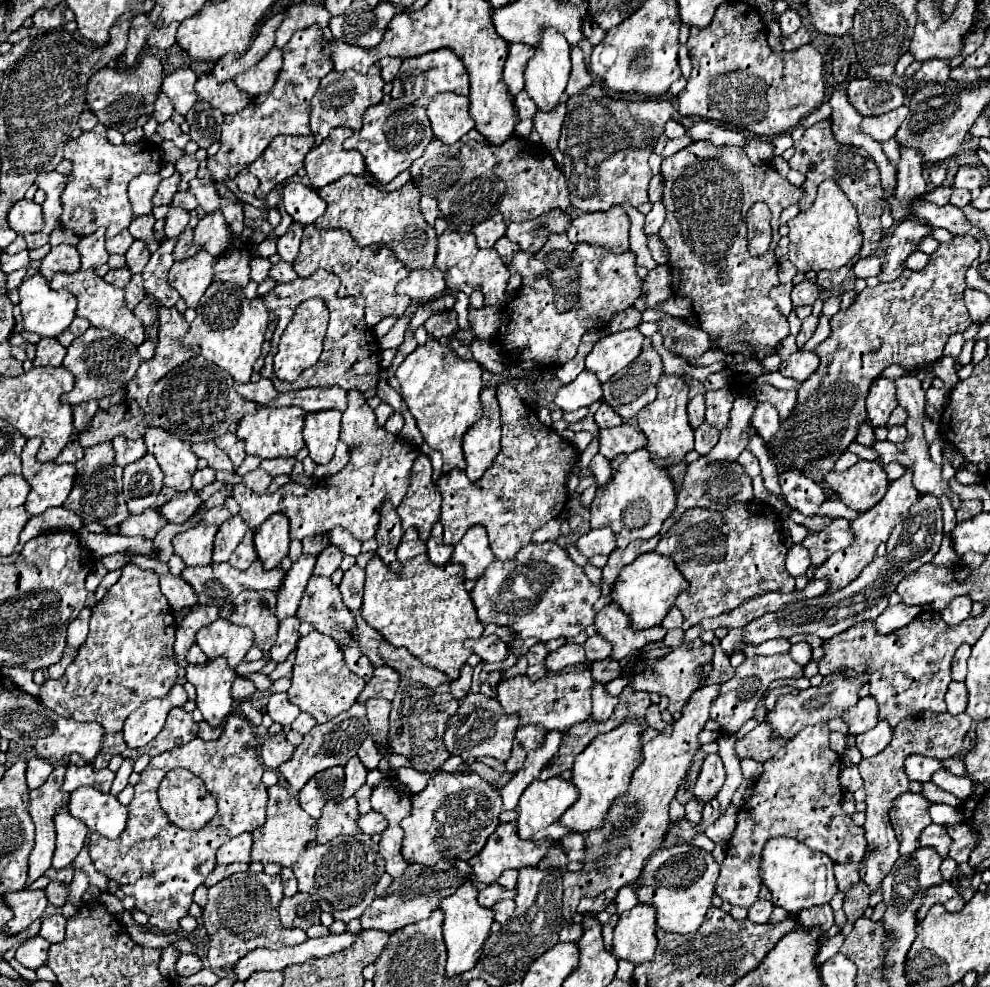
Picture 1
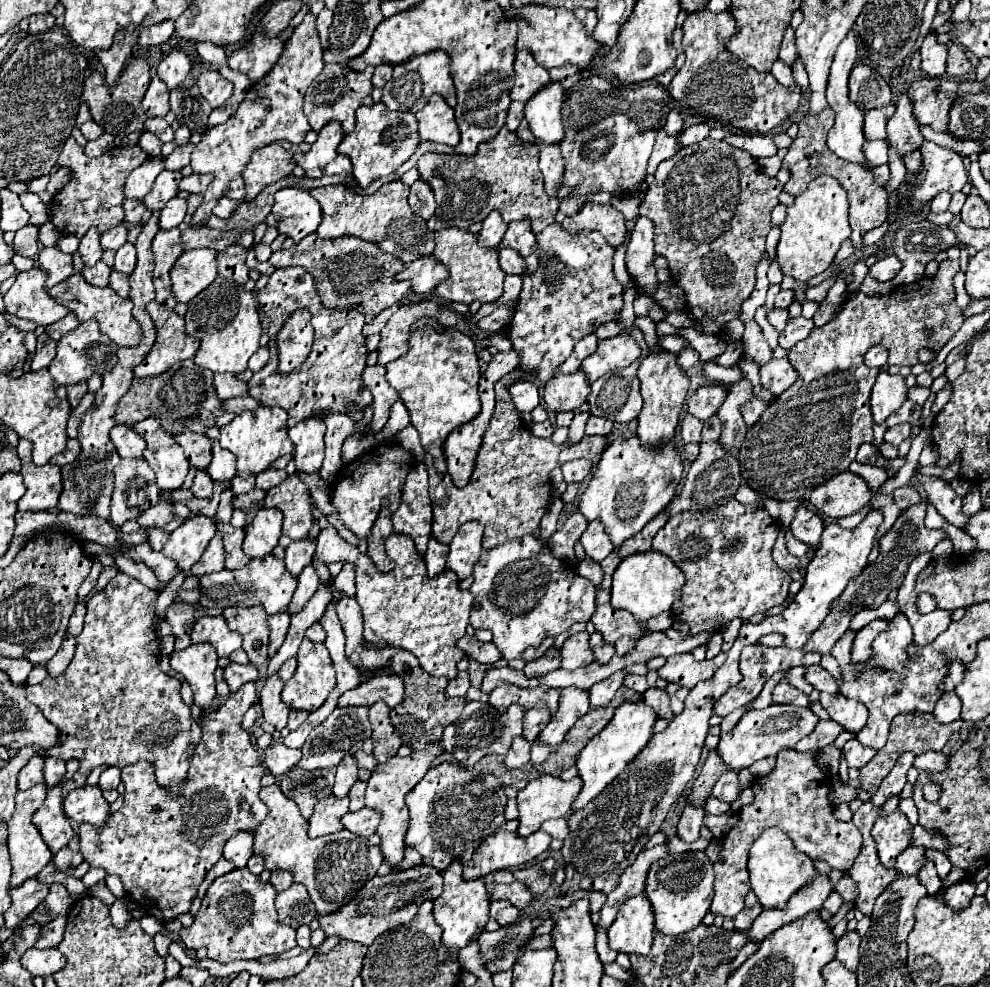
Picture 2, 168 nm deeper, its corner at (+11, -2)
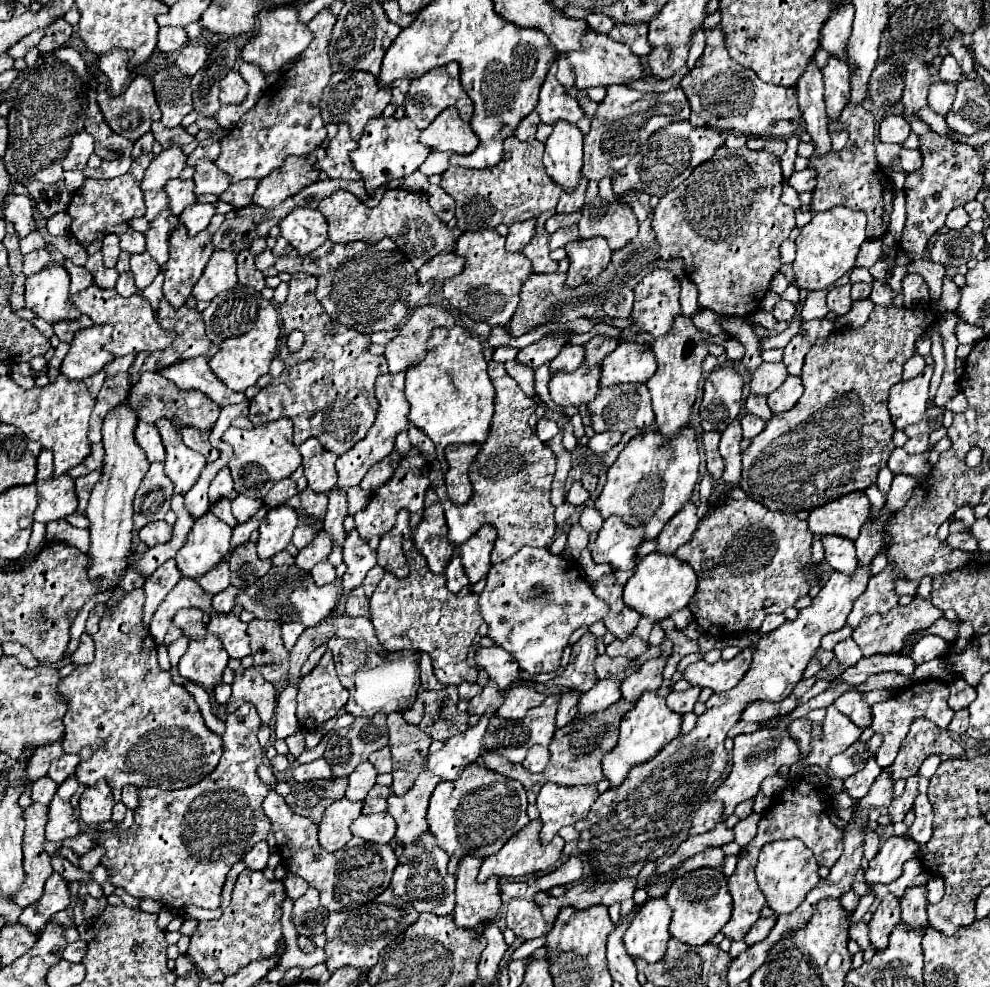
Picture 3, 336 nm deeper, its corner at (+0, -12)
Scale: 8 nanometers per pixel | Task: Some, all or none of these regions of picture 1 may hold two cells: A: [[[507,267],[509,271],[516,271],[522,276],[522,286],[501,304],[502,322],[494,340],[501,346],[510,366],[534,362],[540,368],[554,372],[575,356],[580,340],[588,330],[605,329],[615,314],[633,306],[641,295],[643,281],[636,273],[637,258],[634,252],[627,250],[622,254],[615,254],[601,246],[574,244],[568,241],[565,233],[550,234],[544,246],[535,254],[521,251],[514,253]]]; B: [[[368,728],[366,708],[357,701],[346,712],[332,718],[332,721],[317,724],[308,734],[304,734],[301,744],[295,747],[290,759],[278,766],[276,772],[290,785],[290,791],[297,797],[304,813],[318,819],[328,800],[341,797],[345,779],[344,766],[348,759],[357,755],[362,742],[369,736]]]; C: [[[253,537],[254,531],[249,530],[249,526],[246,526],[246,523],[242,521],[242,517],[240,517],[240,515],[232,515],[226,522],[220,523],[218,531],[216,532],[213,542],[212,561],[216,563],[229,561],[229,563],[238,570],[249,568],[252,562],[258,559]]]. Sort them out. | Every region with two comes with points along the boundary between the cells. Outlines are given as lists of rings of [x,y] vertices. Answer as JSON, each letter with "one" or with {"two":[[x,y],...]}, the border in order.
{"A":"one","B":{"two":[[343,767],[339,764],[318,771],[299,790],[297,795]]},"C":{"two":[[248,528],[241,537],[241,540],[231,551],[229,560]]}}

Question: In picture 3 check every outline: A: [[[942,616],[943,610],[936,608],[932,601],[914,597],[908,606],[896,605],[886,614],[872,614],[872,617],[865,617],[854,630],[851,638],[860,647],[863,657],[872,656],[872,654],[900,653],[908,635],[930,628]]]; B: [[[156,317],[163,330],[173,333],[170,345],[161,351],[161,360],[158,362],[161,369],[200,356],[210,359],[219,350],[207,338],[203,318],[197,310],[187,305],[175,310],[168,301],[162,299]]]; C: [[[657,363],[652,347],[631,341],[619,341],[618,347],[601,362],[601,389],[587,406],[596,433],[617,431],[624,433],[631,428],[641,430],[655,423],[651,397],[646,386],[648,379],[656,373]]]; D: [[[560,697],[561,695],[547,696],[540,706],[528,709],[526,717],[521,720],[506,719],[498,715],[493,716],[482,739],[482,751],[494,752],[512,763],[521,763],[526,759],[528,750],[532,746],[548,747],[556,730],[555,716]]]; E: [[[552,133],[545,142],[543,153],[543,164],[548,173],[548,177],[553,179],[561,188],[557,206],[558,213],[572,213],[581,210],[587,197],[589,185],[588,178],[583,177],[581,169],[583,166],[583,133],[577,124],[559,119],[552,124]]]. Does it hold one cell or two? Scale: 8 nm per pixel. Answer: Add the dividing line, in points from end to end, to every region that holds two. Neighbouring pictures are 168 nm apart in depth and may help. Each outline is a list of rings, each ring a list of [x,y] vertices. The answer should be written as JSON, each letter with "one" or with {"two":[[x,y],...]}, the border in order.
{"A":"one","B":"one","C":{"two":[[644,383],[625,382],[601,387]]},"D":"one","E":{"two":[[582,177],[573,189],[563,189]]}}

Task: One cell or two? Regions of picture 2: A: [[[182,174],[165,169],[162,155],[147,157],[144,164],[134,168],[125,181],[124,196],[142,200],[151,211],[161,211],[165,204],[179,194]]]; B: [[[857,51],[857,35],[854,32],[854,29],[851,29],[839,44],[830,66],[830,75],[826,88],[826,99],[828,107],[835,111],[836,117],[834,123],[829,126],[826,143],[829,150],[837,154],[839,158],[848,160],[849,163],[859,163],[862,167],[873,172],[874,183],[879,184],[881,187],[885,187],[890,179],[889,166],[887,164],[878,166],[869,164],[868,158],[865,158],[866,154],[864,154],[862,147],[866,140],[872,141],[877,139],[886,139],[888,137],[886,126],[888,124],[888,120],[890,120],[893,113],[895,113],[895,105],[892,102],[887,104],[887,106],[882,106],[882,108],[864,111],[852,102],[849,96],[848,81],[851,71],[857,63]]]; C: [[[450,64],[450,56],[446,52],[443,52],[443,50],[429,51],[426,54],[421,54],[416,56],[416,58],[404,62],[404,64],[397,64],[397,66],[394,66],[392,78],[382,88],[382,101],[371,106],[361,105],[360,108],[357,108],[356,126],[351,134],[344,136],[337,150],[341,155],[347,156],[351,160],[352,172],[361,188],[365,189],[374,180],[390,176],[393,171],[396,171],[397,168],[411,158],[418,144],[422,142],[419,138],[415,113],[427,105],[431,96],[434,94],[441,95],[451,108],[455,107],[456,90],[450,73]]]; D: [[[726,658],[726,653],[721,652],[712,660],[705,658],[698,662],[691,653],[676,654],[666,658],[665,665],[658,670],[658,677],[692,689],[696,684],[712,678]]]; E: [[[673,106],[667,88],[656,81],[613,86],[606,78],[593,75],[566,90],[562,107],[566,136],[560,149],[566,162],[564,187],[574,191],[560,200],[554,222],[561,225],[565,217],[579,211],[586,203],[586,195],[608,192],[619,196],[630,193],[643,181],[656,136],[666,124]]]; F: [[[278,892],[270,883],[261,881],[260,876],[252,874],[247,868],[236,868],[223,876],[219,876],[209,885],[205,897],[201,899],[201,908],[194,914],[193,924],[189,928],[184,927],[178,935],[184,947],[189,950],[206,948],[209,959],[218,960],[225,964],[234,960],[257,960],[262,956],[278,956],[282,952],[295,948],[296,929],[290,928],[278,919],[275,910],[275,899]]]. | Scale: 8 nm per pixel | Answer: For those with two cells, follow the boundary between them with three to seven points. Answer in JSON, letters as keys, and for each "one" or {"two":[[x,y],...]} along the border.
{"A":{"two":[[164,168],[156,176],[143,200]]},"B":{"two":[[864,111],[863,134],[866,139]]},"C":{"two":[[382,100],[390,109],[414,113]]},"D":"one","E":"one","F":"one"}

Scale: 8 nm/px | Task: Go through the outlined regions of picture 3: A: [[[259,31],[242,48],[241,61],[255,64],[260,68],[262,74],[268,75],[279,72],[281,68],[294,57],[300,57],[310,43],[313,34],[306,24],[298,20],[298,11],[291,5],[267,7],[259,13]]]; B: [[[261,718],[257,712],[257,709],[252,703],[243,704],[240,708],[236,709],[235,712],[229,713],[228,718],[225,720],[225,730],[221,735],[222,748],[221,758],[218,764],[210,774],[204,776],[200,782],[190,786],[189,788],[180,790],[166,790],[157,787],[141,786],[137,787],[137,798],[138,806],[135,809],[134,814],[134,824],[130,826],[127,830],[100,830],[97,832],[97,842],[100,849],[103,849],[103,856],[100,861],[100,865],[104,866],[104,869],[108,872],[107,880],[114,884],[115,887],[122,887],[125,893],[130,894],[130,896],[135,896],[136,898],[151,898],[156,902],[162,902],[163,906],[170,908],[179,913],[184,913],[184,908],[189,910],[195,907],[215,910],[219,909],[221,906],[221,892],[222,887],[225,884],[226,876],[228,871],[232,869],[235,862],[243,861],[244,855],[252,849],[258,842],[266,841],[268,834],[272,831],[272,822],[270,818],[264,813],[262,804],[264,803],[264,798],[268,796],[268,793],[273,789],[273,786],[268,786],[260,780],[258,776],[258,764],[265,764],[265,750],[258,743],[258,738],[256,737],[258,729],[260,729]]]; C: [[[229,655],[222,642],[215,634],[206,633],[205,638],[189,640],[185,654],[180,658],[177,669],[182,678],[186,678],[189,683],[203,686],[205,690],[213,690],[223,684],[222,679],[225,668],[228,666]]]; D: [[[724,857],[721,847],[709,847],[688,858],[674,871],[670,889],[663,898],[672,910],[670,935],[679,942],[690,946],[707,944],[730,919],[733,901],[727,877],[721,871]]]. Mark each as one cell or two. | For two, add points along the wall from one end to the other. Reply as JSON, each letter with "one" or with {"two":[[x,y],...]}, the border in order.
{"A":"one","B":"one","C":"one","D":{"two":[[720,869],[709,866],[696,867],[673,879]]}}

